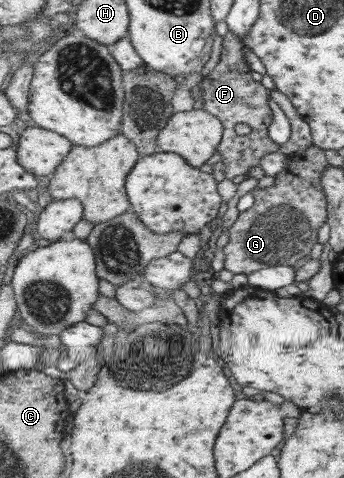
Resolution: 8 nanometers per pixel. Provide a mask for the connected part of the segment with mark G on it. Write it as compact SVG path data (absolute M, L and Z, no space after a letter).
M316 145L292 154L288 158L286 170L282 170L275 178L274 186L268 188L254 188L252 192L256 197L253 209L240 213L237 221L229 228L227 241L224 242L225 254L224 268L234 273L244 273L249 276L255 271L262 271L268 266L292 265L294 268L302 267L310 255L314 255L314 245L318 241L320 227L328 220L328 200L322 186L322 175L328 169L328 159L324 148Z

